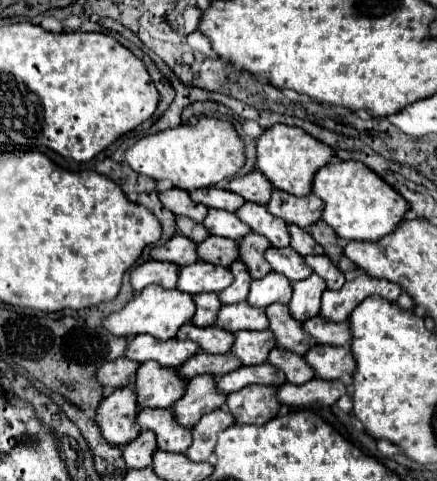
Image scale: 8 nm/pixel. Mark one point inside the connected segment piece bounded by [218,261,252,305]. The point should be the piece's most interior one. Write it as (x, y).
(238, 291)

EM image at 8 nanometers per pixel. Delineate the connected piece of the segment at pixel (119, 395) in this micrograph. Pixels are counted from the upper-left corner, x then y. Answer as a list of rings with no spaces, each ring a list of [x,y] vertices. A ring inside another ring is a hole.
[[[132,387],[114,389],[108,397],[104,397],[94,413],[94,421],[100,427],[100,435],[104,441],[122,447],[138,437],[140,427],[134,423],[138,413],[136,395]]]

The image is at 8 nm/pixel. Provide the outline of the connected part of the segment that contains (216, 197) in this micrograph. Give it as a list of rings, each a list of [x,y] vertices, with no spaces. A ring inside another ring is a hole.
[[[206,187],[206,189],[194,189],[190,193],[192,201],[202,203],[202,205],[244,205],[244,199],[232,191],[226,189],[216,189],[216,187]]]

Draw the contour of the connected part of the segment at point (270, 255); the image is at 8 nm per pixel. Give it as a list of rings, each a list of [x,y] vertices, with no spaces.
[[[270,247],[264,253],[264,259],[270,263],[272,271],[282,273],[292,283],[300,281],[300,279],[306,279],[312,273],[312,269],[308,269],[308,265],[304,263],[304,259],[292,247],[284,247],[284,249]]]

